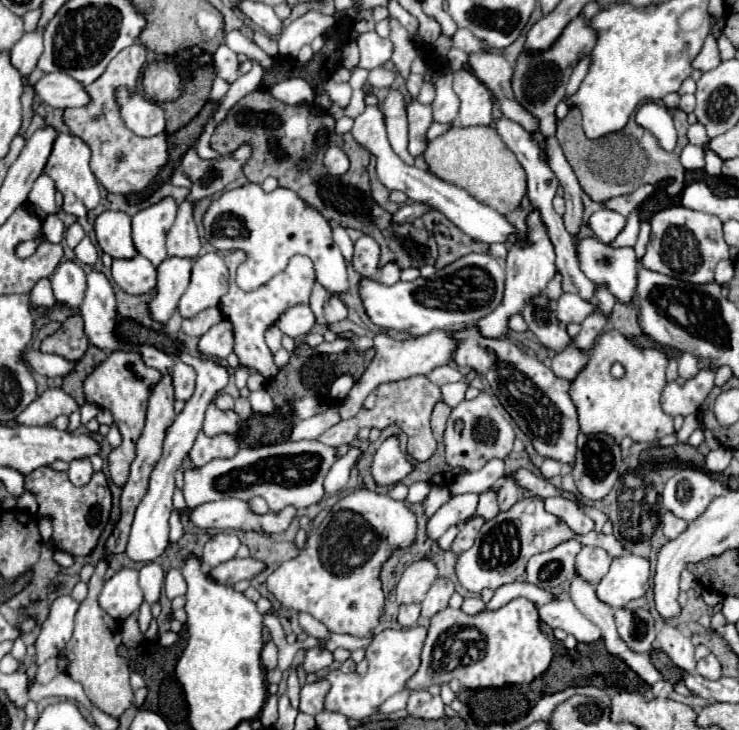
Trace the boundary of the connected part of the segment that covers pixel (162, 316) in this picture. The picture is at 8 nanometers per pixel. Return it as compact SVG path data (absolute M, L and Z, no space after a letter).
M167 258L157 266L155 296L147 302L147 312L155 322L165 326L177 310L179 298L189 286L191 266L193 262L185 258Z

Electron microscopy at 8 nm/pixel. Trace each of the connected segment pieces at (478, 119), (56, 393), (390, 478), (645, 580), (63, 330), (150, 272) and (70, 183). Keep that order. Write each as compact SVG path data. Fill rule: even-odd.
M461 68L455 72L453 90L461 100L459 124L461 126L487 126L493 122L493 94L471 70Z
M49 388L29 408L21 412L17 422L27 426L47 426L59 414L69 416L75 410L79 410L79 404L71 394L63 392L61 388Z
M389 436L373 456L373 478L379 486L400 482L413 470L407 456L399 448L399 440Z
M625 554L613 558L605 578L597 584L597 598L611 608L621 608L627 602L645 596L649 588L649 560L643 556Z
M75 314L67 322L63 322L55 334L51 334L49 338L43 340L41 352L57 354L69 362L77 362L85 354L87 346L89 346L89 342L87 342L87 336L83 330L83 318L79 314Z
M143 256L117 258L111 264L111 276L115 284L127 294L145 294L155 288L155 268Z
M59 134L55 144L53 144L53 152L47 160L45 166L45 174L51 176L55 180L57 190L63 194L63 206L61 210L73 216L85 216L89 210L99 206L99 182L95 178L95 174L89 168L89 158L91 158L91 148L87 146L87 142L83 142L79 136L73 134Z

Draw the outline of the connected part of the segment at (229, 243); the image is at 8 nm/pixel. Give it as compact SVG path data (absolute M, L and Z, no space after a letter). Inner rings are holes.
M245 184L241 188L223 192L213 200L203 216L205 240L225 252L225 250L245 250L247 260L237 268L237 286L245 292L257 290L275 274L279 274L287 260L295 254L305 254L313 260L317 280L335 294L347 292L347 268L339 246L331 238L331 226L327 220L313 212L293 190L277 188L265 194L259 184Z

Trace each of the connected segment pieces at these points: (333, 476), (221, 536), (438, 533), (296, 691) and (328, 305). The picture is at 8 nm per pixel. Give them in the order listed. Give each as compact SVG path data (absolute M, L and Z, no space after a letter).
M349 448L349 452L331 466L331 470L329 470L327 478L325 478L325 492L327 494L335 494L335 492L345 488L345 484L349 480L349 472L355 466L359 454L361 452L357 448Z
M219 532L219 534L215 534L213 538L207 540L207 544L203 548L201 560L207 566L215 568L217 564L223 564L223 562L235 558L239 546L241 546L241 542L239 542L239 538L235 534L231 534L231 532Z
M461 494L461 496L453 496L447 504L443 504L437 514L431 516L429 524L427 524L427 532L433 540L441 538L445 534L445 530L453 524L463 524L467 522L475 510L477 510L477 502L479 502L479 494Z
M293 667L287 679L288 698L293 708L298 709L301 686L297 676L297 667Z
M331 296L325 302L325 318L329 324L347 320L347 314L349 314L349 310L347 310L347 304L341 300L341 296Z

